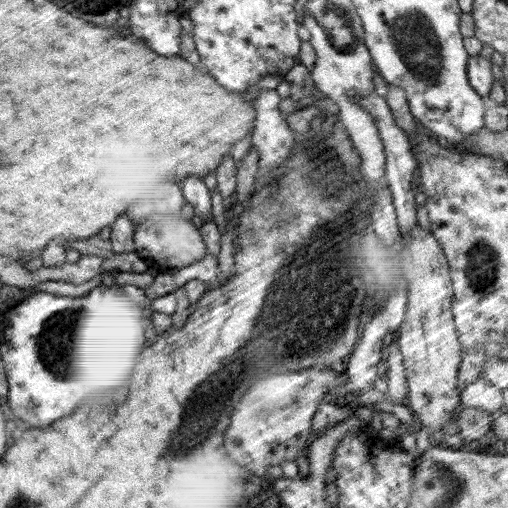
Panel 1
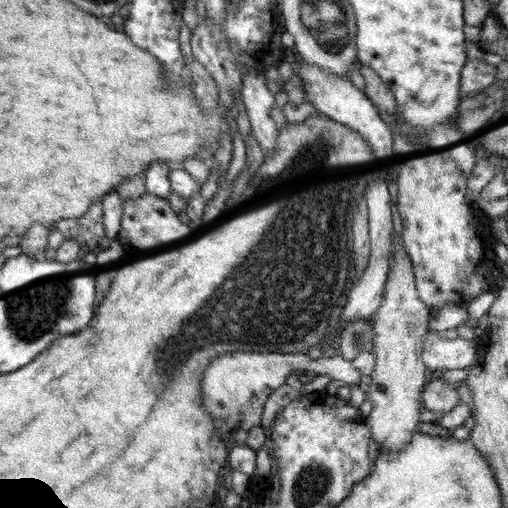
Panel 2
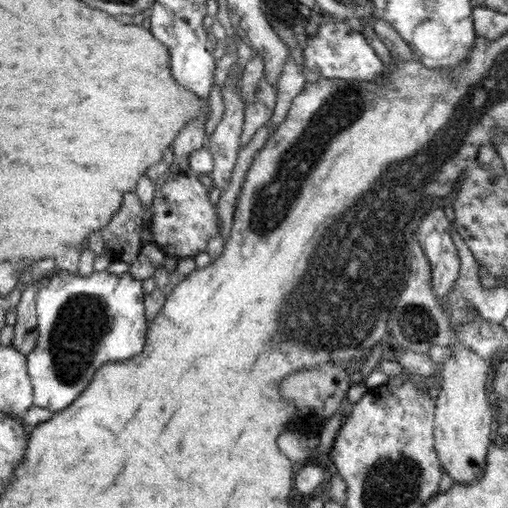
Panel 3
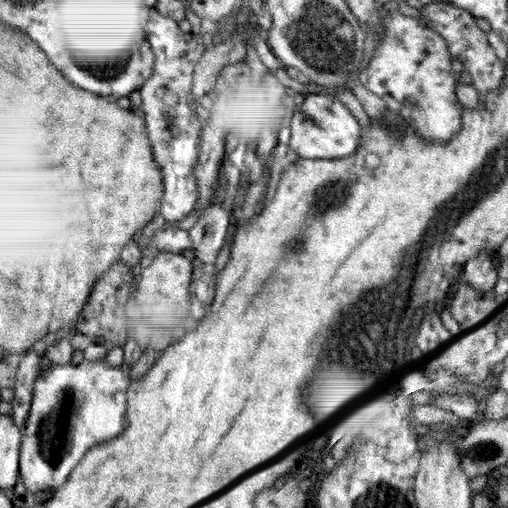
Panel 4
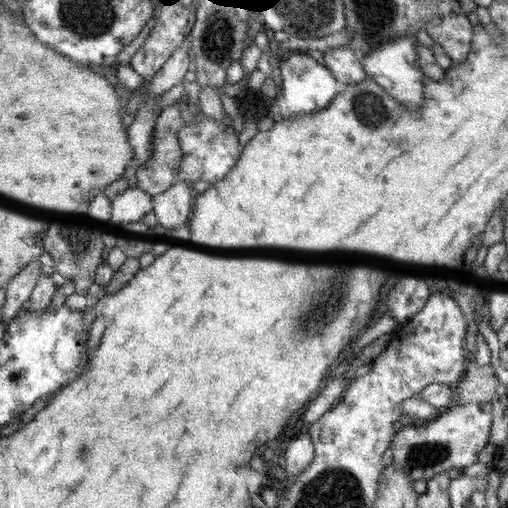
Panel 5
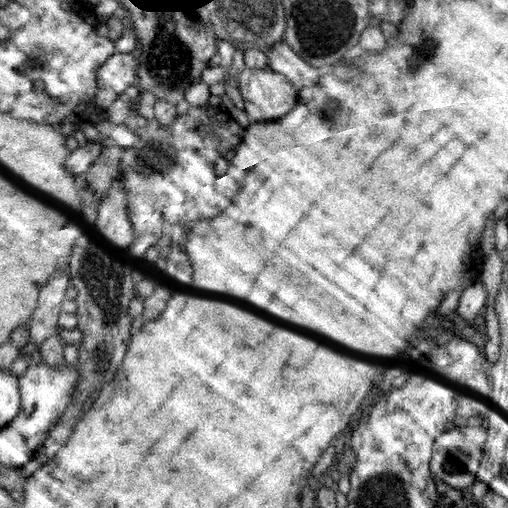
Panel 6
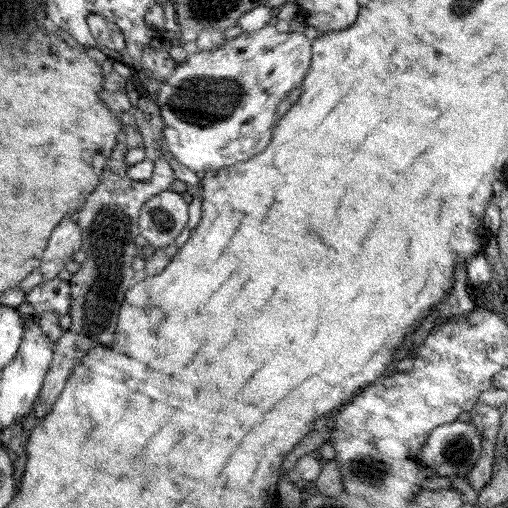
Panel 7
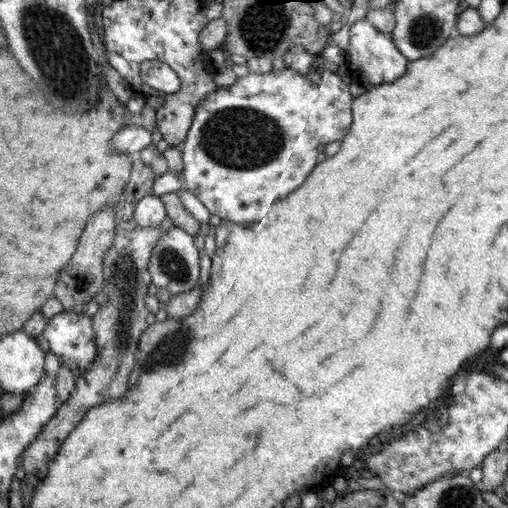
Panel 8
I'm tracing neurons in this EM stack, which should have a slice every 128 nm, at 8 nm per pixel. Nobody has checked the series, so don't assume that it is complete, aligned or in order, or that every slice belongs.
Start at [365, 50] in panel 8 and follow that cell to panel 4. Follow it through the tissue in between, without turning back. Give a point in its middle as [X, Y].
[324, 128]

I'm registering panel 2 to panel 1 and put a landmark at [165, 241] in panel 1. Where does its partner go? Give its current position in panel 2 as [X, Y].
[151, 231]

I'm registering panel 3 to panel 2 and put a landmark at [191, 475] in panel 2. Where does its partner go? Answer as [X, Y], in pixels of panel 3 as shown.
[256, 490]

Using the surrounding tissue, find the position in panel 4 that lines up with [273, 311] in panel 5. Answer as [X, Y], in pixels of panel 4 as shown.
[313, 379]

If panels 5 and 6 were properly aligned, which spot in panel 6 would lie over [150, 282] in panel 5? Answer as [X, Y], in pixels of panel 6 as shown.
[178, 316]

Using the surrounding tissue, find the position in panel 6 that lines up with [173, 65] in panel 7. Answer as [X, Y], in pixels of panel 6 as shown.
[130, 119]

